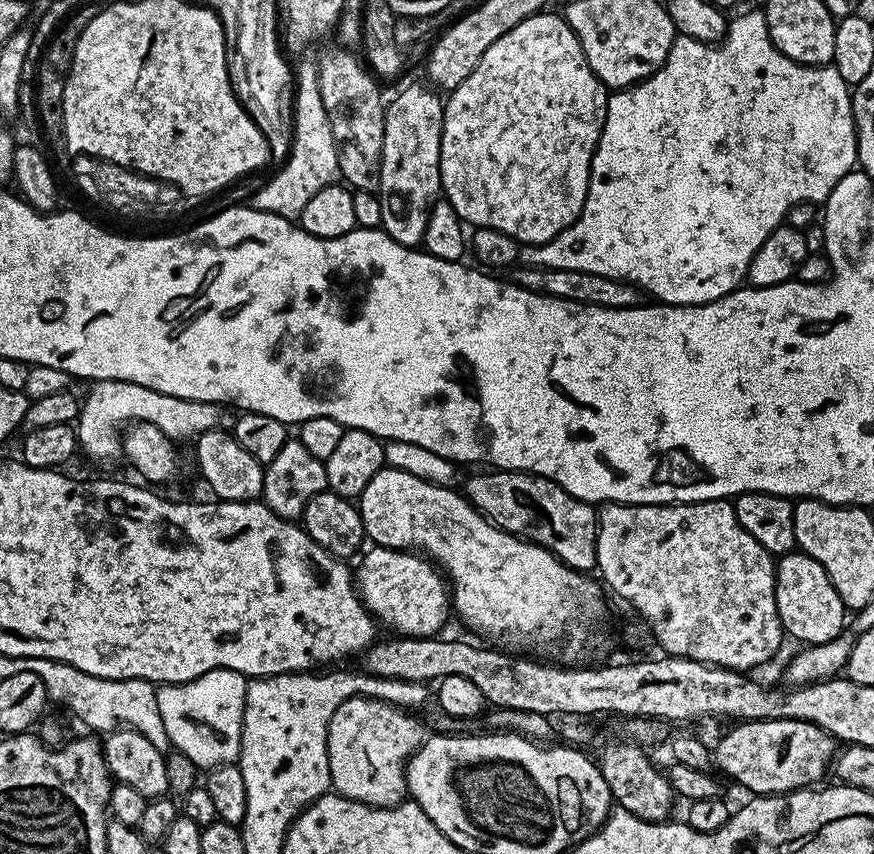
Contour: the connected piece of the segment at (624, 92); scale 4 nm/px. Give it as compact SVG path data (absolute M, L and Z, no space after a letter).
M763 11L744 12L736 17L733 15L723 40L705 42L677 35L676 41L670 46L666 62L658 71L631 88L622 88L609 95L606 122L602 126L600 141L592 156L588 193L580 216L550 242L521 247L520 260L525 265L537 268L586 270L590 274L602 274L606 278L635 284L647 295L649 292L656 299L653 301L664 306L709 304L723 296L729 296L745 283L754 254L758 254L762 242L770 238L772 231L787 221L788 211L792 206L802 203L819 205L827 200L830 190L834 190L837 182L853 171L857 164L852 93L842 74L838 74L838 70L831 66L815 68L786 58L786 54L782 54L782 50L772 44Z

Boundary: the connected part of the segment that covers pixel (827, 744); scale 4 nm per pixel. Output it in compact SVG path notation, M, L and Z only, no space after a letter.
M746 720L737 723L714 746L714 764L732 780L749 788L756 796L778 796L781 792L794 792L797 788L816 786L824 775L829 775L830 765L838 752L838 741L826 730L814 726L814 722L801 720Z

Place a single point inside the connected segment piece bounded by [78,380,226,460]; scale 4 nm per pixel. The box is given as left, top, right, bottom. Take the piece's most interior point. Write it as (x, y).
(110, 403)

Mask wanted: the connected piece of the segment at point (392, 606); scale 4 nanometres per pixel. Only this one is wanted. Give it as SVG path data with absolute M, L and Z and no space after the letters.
M379 546L369 549L359 557L360 569L357 567L354 572L354 583L364 607L383 627L385 624L393 628L393 633L401 637L437 635L448 620L448 612L450 616L450 592L437 565L412 550Z

